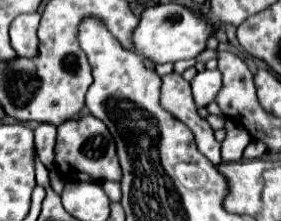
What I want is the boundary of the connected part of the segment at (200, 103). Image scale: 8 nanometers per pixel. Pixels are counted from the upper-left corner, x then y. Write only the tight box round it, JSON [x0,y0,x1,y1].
[190,69,222,107]

